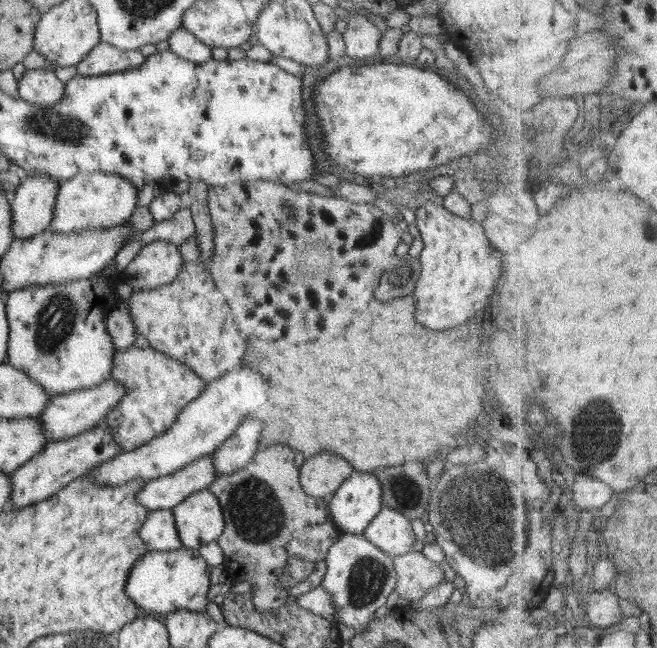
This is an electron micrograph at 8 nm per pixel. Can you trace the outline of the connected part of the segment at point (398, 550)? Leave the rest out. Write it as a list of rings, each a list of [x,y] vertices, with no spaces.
[[[389,507],[381,508],[381,512],[368,524],[363,536],[390,557],[412,551],[415,541],[410,519]]]

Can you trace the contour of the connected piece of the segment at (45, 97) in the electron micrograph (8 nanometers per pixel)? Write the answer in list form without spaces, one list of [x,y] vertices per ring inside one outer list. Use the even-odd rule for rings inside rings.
[[[47,69],[27,70],[18,82],[18,94],[35,105],[56,105],[64,96],[65,84]]]

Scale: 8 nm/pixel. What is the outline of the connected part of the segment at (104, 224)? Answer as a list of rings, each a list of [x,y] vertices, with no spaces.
[[[102,170],[76,173],[74,178],[59,183],[53,217],[48,230],[58,234],[70,234],[127,224],[137,206],[137,198],[138,188],[124,176],[106,174]]]

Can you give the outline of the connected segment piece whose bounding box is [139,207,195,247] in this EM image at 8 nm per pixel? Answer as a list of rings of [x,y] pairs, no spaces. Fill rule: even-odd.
[[[181,208],[167,221],[154,222],[148,230],[142,231],[139,238],[142,244],[150,243],[156,239],[163,239],[180,246],[184,240],[188,240],[194,233],[194,221],[192,212],[188,208]]]

